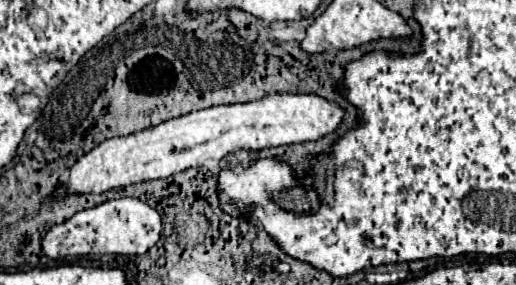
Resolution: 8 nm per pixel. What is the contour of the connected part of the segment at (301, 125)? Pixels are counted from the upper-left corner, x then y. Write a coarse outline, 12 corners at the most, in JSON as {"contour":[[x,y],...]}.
{"contour":[[318,95],[192,111],[86,153],[54,195],[166,179],[238,149],[316,141]]}

